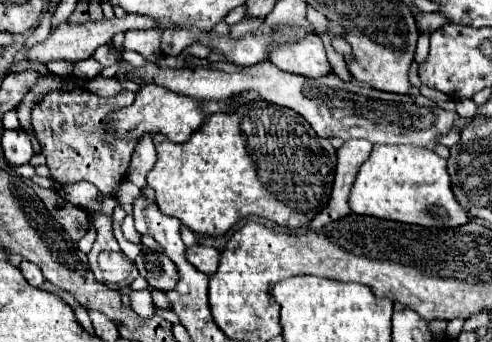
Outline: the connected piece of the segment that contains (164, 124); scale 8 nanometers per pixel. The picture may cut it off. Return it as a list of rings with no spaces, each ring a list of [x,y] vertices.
[[[144,84],[138,92],[136,92],[136,100],[132,106],[124,108],[124,110],[116,110],[116,114],[108,116],[106,122],[106,142],[116,142],[120,138],[136,138],[140,140],[142,136],[150,134],[164,134],[168,136],[172,142],[186,142],[190,138],[192,132],[196,132],[202,122],[206,120],[206,116],[200,110],[198,100],[176,94],[172,90],[166,90],[164,86],[158,84]]]

